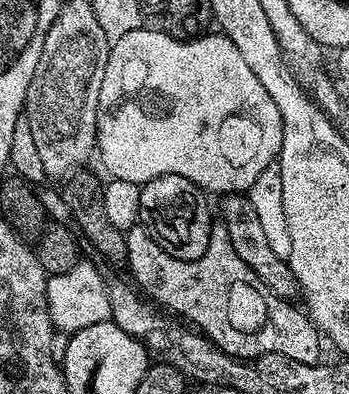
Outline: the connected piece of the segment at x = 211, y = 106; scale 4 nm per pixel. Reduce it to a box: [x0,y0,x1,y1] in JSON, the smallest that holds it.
[95,26,283,194]

